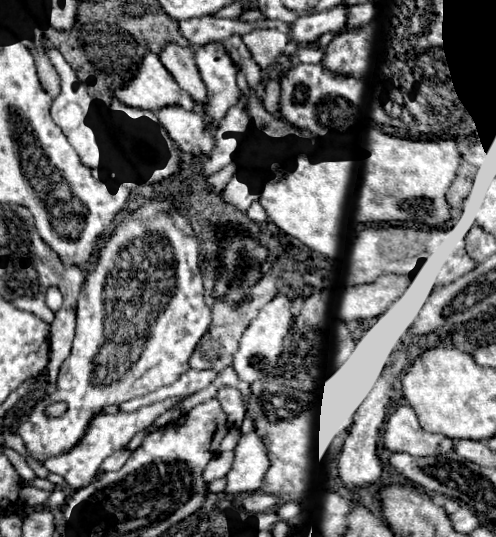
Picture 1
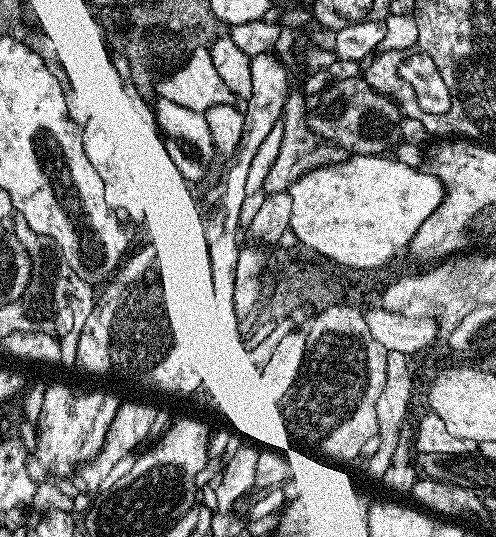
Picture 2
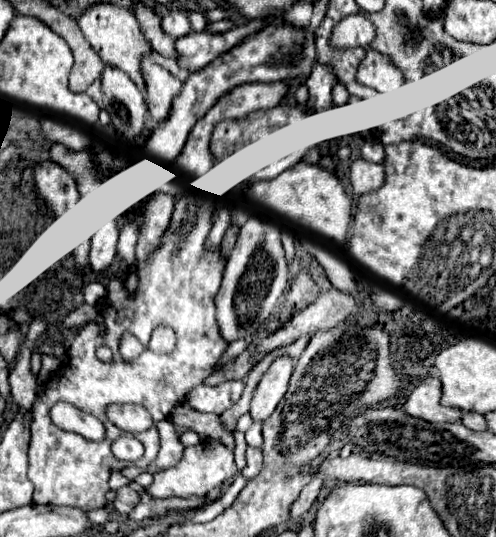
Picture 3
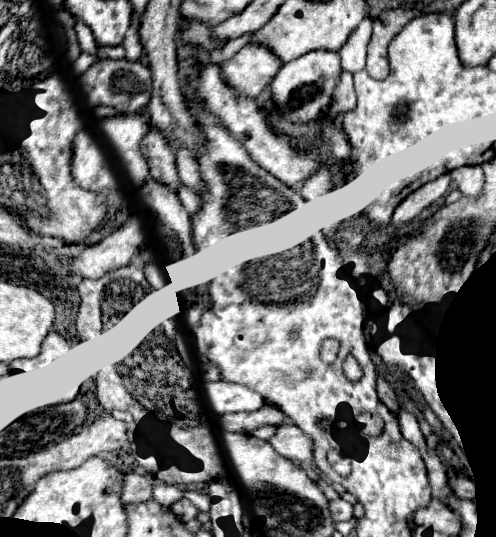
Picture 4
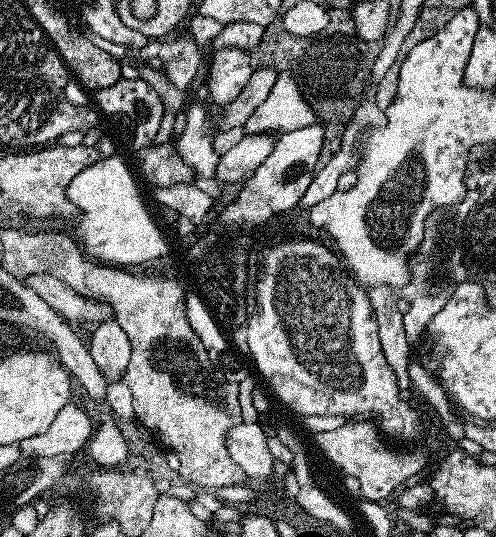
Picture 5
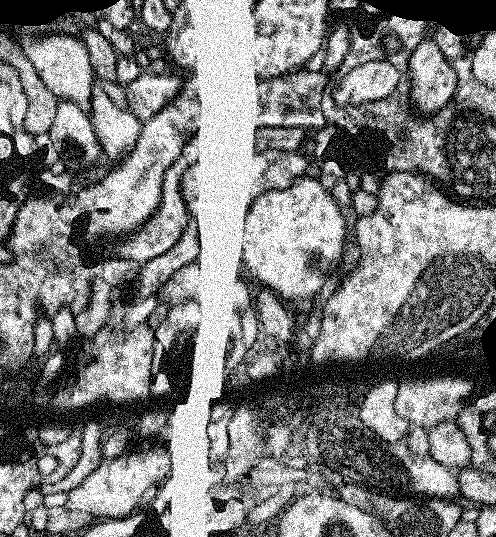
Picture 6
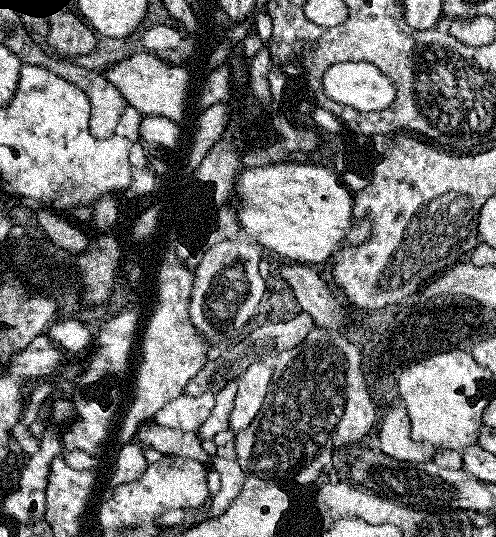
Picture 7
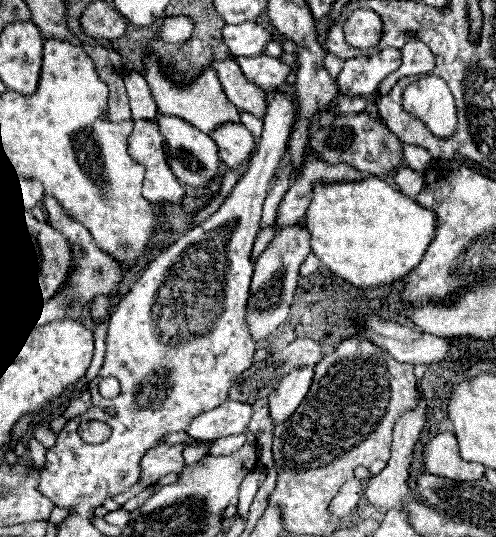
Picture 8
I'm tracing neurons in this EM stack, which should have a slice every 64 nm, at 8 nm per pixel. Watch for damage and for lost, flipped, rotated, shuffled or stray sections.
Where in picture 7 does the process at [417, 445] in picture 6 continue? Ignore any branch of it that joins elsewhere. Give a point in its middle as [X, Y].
[447, 460]

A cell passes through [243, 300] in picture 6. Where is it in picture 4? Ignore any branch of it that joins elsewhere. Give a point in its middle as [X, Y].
[160, 160]

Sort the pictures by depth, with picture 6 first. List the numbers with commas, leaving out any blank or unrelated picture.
6, 3, 7, 4, 8, 2, 1, 5

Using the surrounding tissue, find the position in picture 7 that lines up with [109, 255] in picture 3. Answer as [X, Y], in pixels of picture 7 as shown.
[105, 303]

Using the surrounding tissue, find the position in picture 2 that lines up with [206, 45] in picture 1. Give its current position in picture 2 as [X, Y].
[258, 47]

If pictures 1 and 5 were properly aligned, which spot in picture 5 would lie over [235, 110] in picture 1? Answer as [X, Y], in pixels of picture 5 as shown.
[206, 129]

